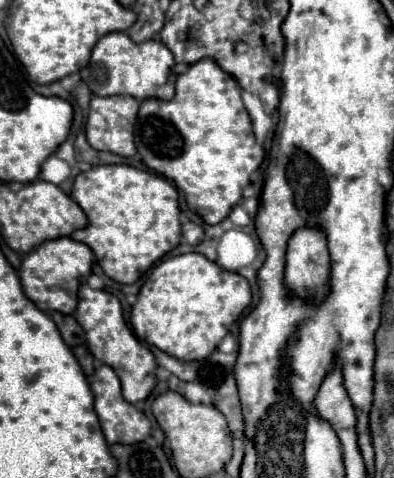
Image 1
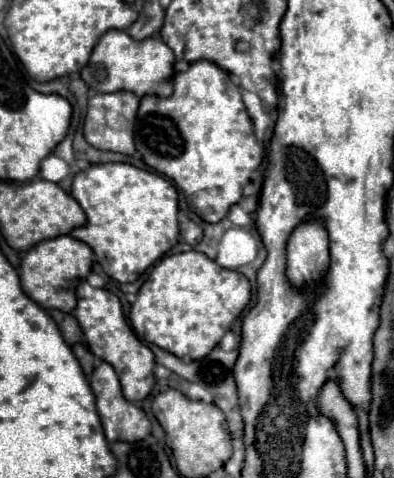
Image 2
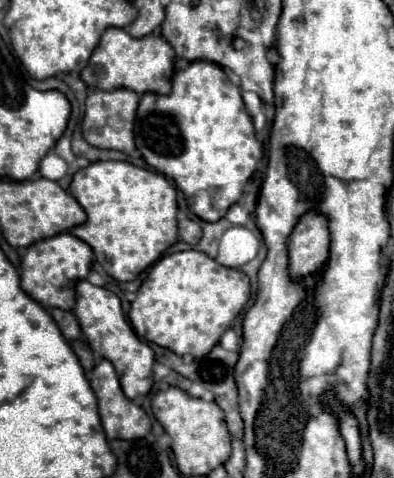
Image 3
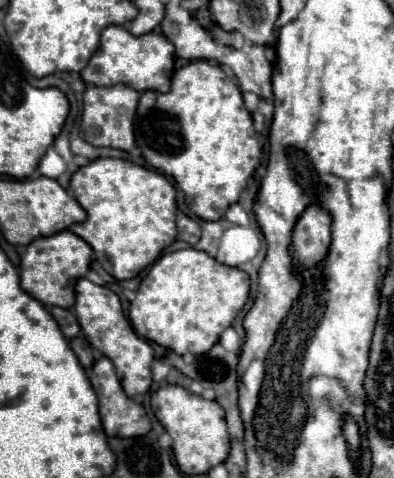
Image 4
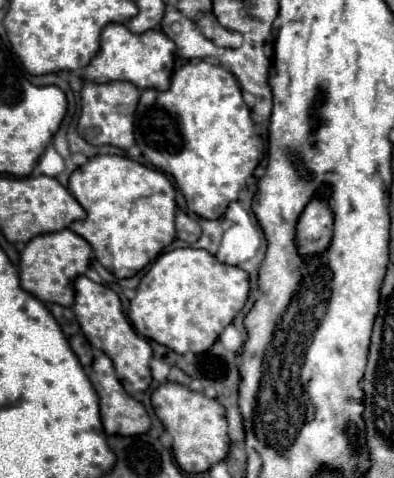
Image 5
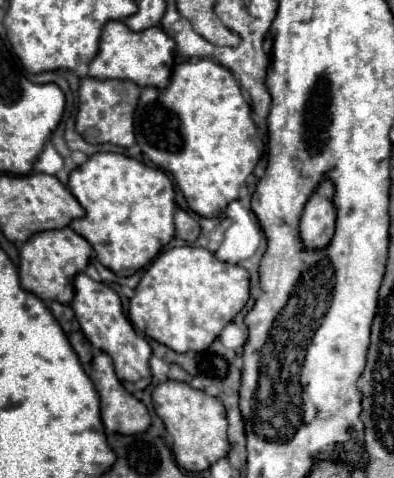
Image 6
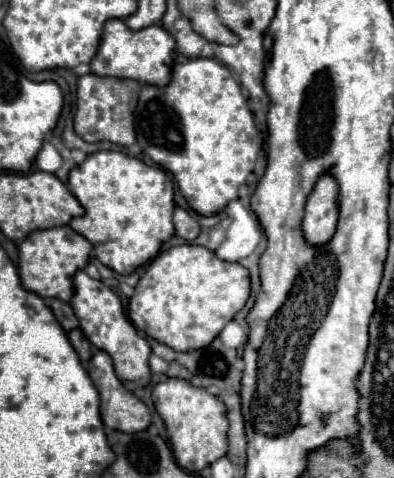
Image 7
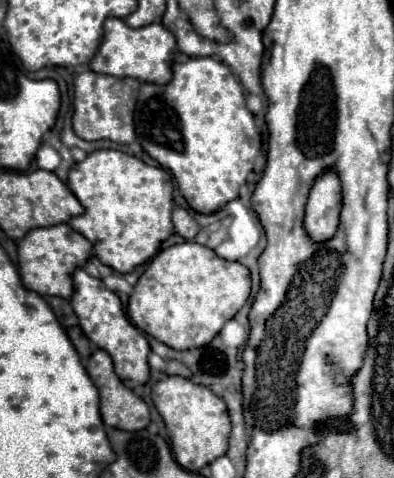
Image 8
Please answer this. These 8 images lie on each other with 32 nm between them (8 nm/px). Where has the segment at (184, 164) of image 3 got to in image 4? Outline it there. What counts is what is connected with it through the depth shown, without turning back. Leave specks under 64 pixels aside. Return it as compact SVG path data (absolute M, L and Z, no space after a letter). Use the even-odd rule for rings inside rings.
M196 60L180 68L172 76L172 88L168 94L144 92L138 104L134 122L136 146L142 150L144 160L166 176L172 176L178 188L186 194L186 204L192 214L202 220L220 220L230 204L238 202L246 180L254 174L258 160L262 156L260 144L256 140L252 116L244 106L240 88L230 80L230 76L216 64L208 60Z

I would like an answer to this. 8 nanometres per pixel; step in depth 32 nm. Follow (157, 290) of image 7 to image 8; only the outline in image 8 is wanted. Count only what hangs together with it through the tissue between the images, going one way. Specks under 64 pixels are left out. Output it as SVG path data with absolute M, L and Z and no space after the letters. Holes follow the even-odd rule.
M184 242L170 248L160 250L154 260L148 264L146 272L140 276L134 286L134 294L128 302L130 320L148 336L164 342L174 350L190 350L202 348L210 344L212 338L222 330L222 326L234 318L234 314L246 304L250 296L250 272L240 262L228 262L216 256L214 250L200 246L196 242Z

